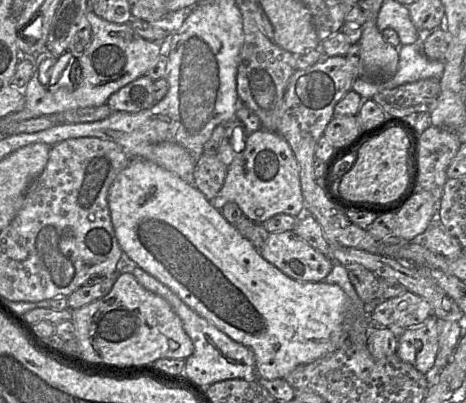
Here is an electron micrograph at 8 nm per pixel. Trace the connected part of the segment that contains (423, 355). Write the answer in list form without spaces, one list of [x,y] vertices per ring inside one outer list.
[[[431,315],[423,323],[404,329],[397,338],[396,355],[423,374],[431,370],[437,356],[437,319]]]

